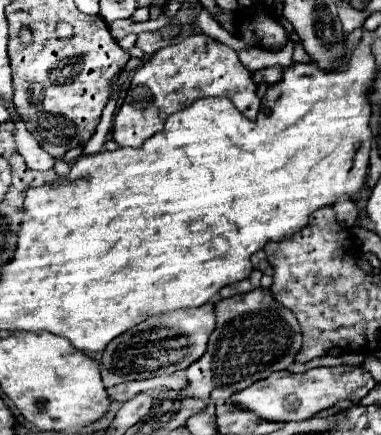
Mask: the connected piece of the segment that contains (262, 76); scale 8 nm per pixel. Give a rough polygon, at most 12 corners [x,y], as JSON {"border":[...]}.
{"border":[[280,66],[254,72],[256,82],[276,84],[282,76]]}

